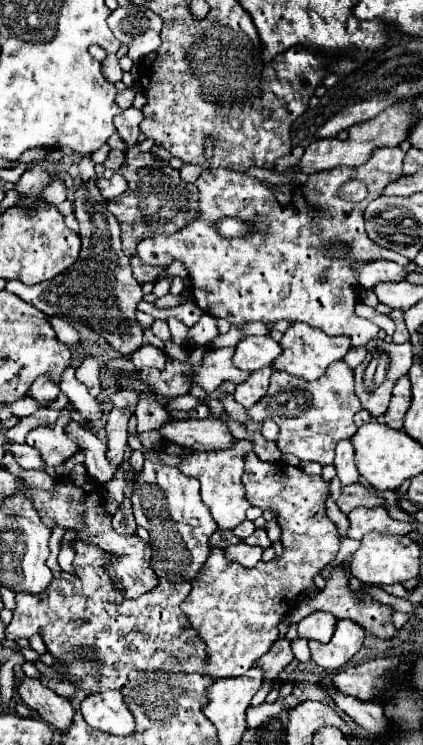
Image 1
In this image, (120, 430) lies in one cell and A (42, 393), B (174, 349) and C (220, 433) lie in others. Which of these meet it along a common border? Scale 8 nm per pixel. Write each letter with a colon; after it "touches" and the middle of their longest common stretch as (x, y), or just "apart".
A: apart
B: apart
C: apart

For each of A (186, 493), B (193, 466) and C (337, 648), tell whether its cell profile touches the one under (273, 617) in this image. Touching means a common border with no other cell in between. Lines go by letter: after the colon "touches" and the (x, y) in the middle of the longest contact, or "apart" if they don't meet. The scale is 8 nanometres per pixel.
A: touches (203, 565)
B: touches (242, 480)
C: apart

